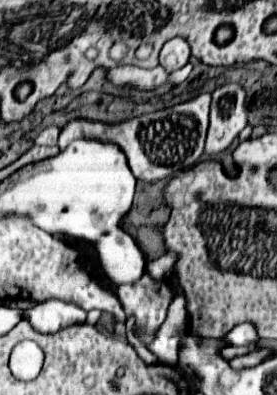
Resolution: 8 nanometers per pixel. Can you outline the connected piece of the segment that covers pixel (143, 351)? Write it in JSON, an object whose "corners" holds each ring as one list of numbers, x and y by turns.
{"corners":[[129,317,126,321,126,335,128,342,135,349,139,357,143,359,143,361,150,365,158,363,157,357,151,353,132,333,132,327,135,319,133,317]]}

